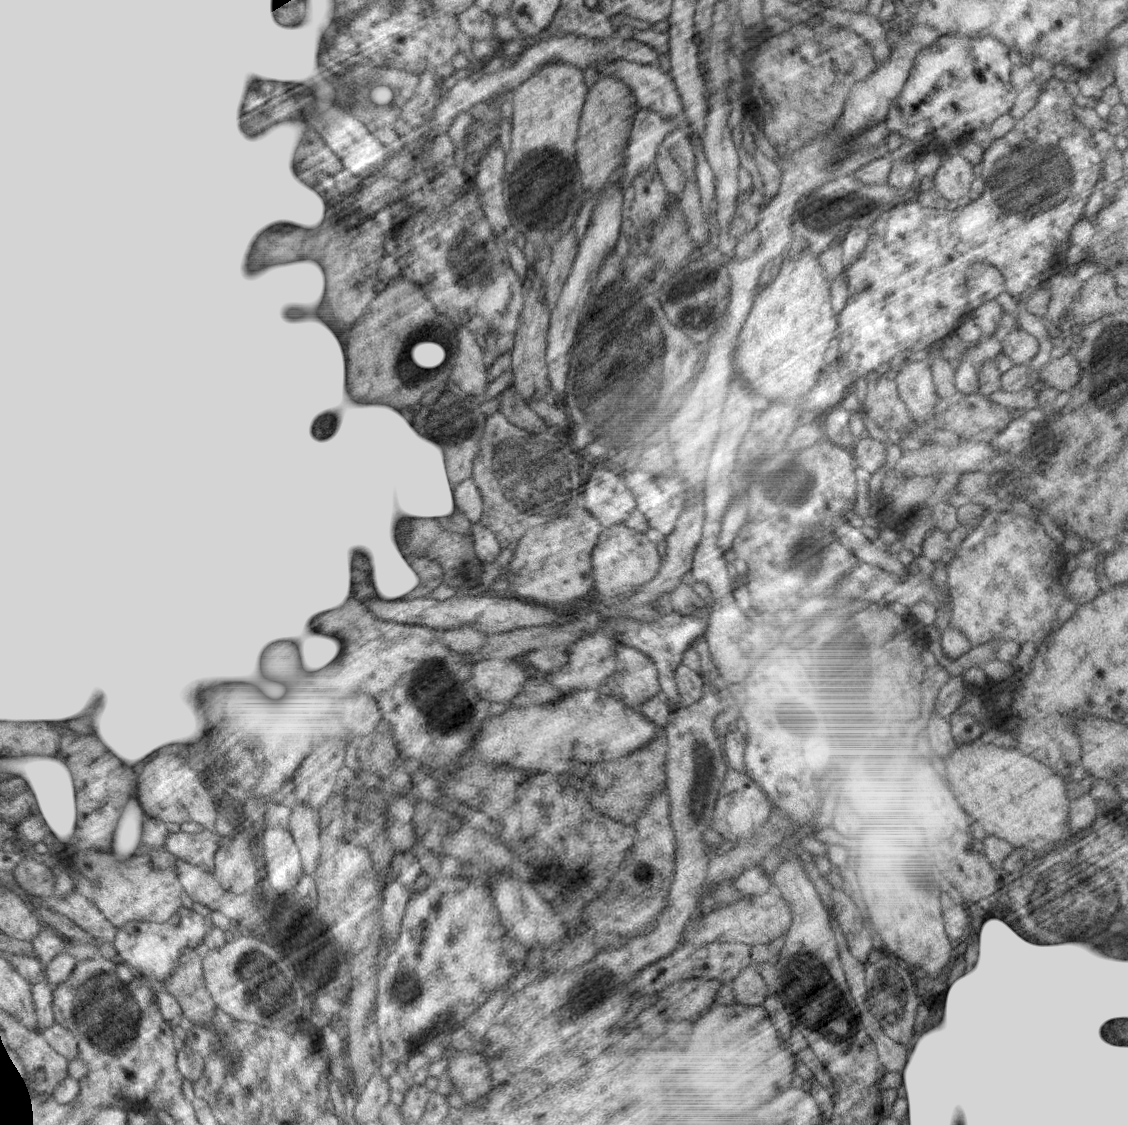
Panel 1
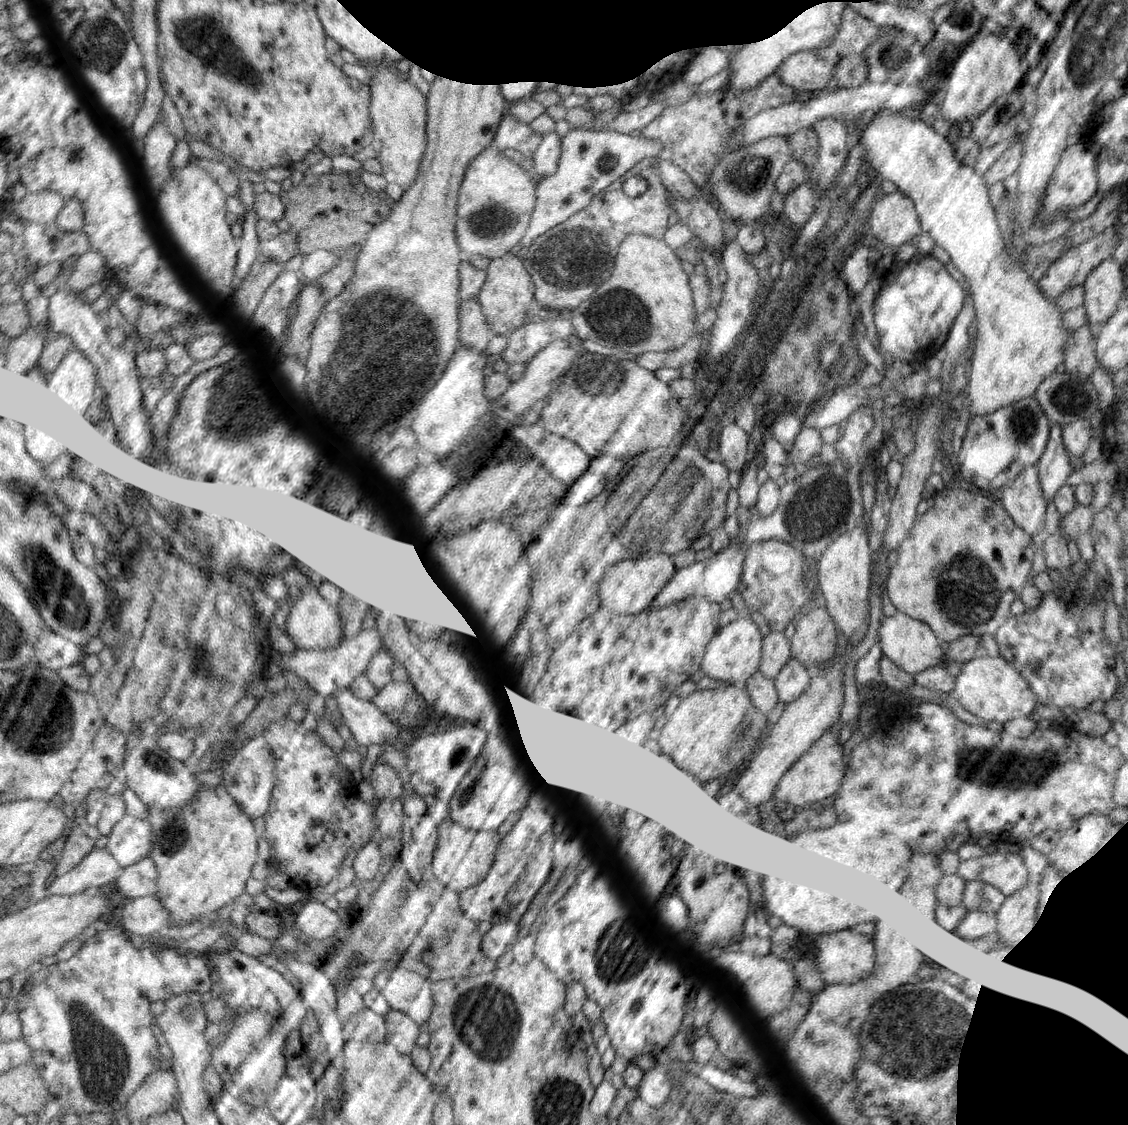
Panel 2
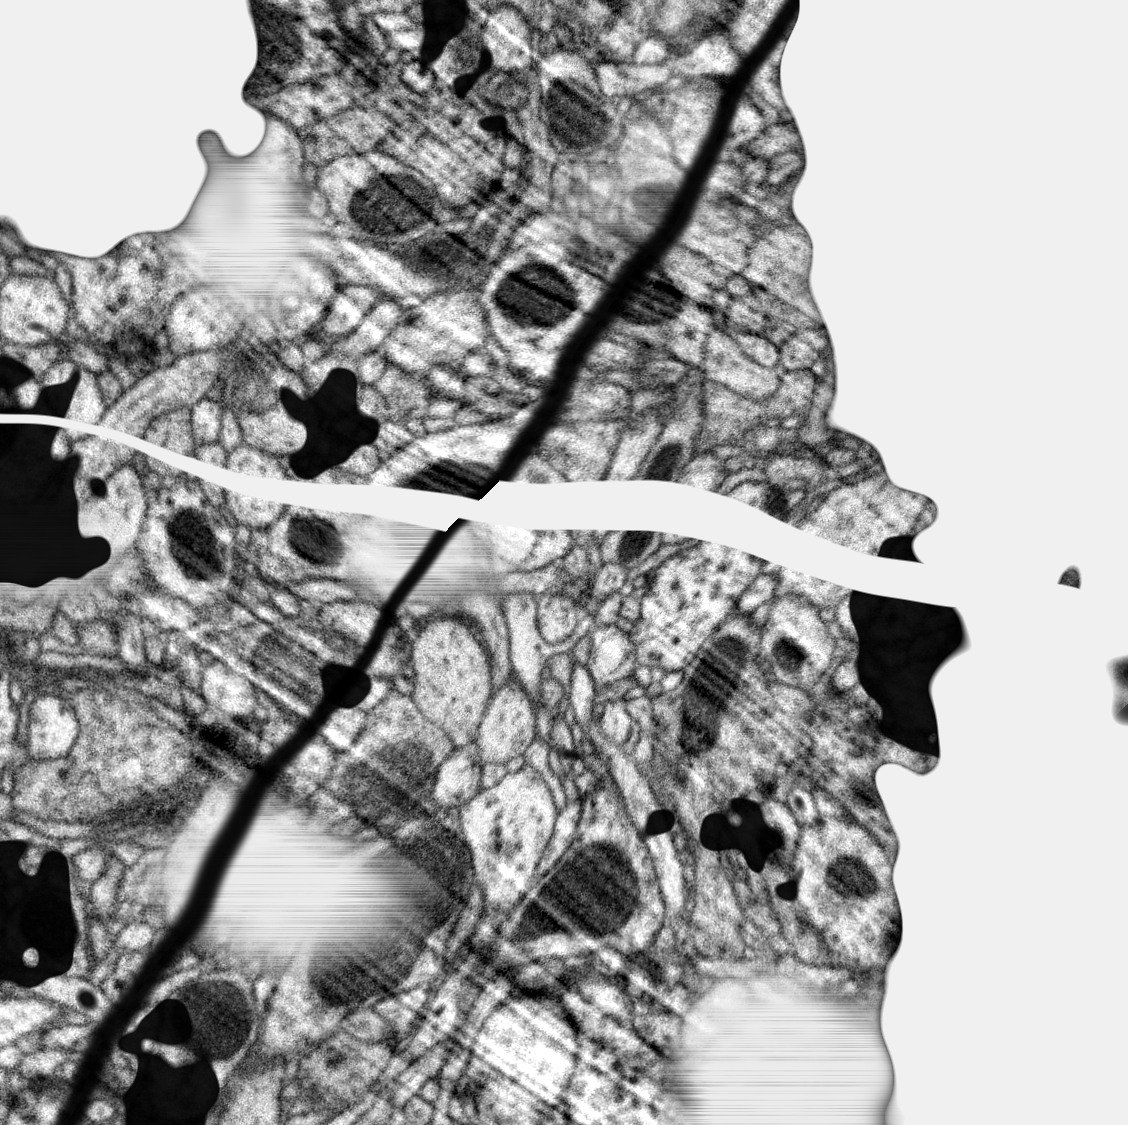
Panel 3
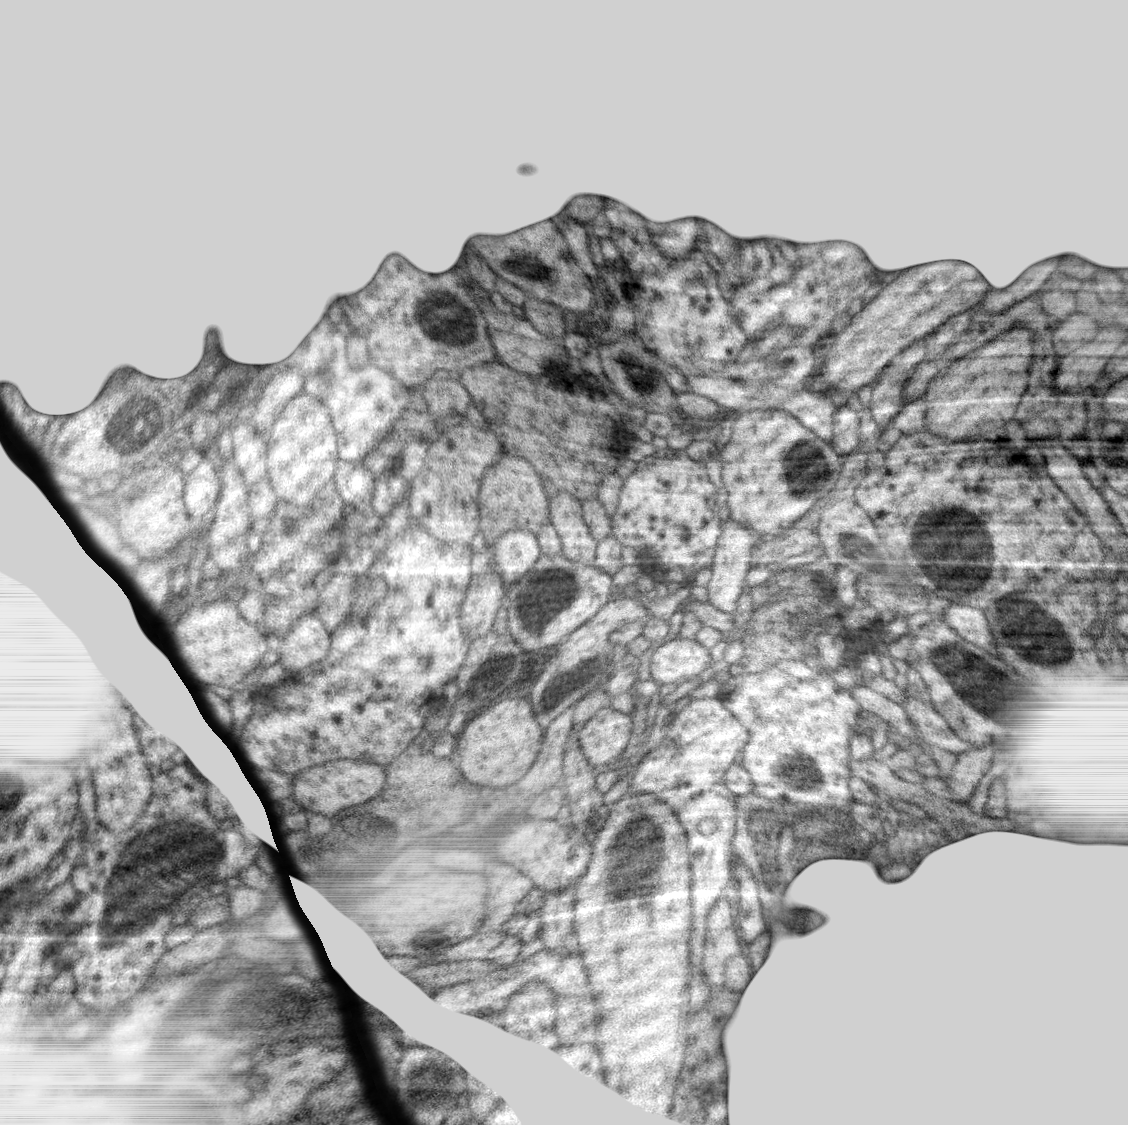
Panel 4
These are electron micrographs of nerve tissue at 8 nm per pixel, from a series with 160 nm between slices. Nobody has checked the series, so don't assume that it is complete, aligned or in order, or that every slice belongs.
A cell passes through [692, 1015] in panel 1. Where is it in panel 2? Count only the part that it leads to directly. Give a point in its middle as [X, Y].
[403, 1033]

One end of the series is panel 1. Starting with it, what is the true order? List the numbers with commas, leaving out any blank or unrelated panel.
1, 3, 2, 4

